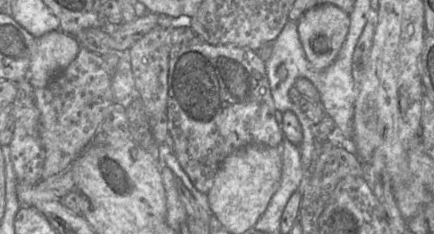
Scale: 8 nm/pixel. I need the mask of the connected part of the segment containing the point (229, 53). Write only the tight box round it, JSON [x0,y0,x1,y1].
[168,26,284,194]

